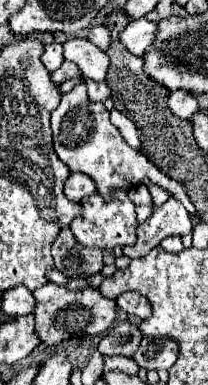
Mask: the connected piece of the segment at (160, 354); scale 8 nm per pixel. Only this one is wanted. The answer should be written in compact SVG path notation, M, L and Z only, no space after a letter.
M143 337L137 353L135 363L143 369L171 369L171 365L179 357L179 345L177 341L171 341L171 337Z

